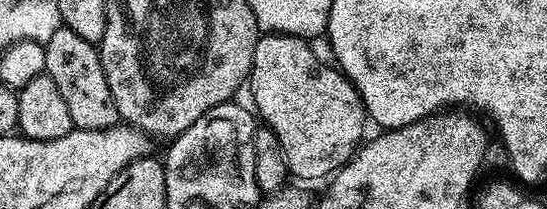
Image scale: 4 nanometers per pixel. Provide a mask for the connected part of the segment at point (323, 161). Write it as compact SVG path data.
M265 33L255 43L255 59L249 72L247 90L253 96L252 108L256 116L279 139L279 147L285 156L290 174L298 182L317 181L320 177L332 178L357 152L366 136L367 114L361 96L355 91L344 73L332 64L324 65L313 54L308 40L303 37L288 37L286 33Z

